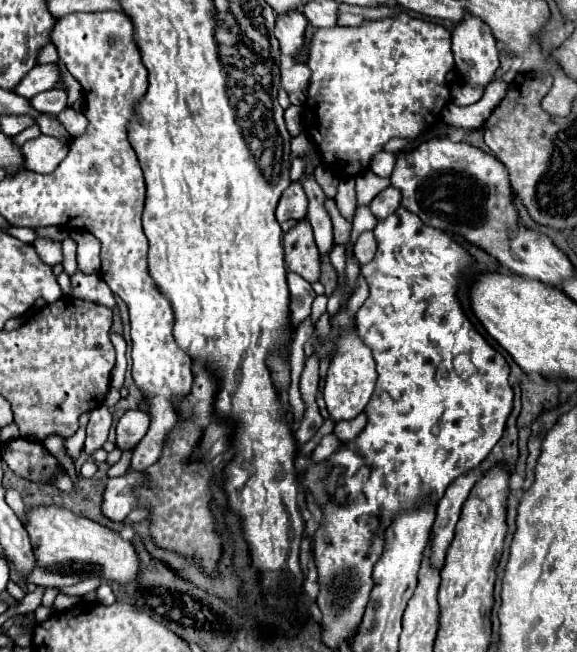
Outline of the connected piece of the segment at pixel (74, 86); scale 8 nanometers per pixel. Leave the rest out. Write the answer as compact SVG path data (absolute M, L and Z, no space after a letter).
M64 71L64 73L62 73L62 81L60 82L64 85L64 89L68 91L70 107L72 107L72 103L74 103L76 99L80 99L80 97L82 97L82 87L80 87L76 81L72 81L72 77L70 77L70 73L68 73L68 71Z

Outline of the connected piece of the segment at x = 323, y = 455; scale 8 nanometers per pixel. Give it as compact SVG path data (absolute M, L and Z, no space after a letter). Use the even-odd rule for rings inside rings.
M333 434L324 437L312 452L312 459L314 462L320 462L327 459L331 454L339 449L341 444L342 442Z

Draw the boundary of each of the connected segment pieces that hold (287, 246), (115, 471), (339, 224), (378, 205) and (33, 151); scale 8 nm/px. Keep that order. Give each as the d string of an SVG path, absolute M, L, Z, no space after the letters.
M308 219L298 221L292 229L284 233L284 253L286 253L286 269L298 273L306 281L314 283L320 277L320 255L314 243L312 227Z
M128 450L122 453L121 459L108 470L108 477L117 477L124 475L127 469L130 468L133 450Z
M326 197L324 207L328 209L328 213L330 213L330 217L332 217L332 225L334 225L334 241L346 245L346 243L348 243L348 237L350 237L352 225L340 215L340 211L338 211L334 199Z
M386 187L384 191L380 191L372 199L370 209L372 209L372 213L374 213L376 219L384 219L384 217L392 215L392 211L396 211L400 207L400 199L402 199L400 191L396 191L394 187Z
M40 135L36 139L26 141L24 153L26 153L26 167L30 171L52 173L58 167L58 163L68 155L68 147L56 137Z

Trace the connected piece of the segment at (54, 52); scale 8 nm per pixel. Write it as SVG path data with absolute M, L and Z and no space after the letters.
M54 43L44 45L44 49L40 51L40 59L38 63L56 63L58 61L58 49Z

